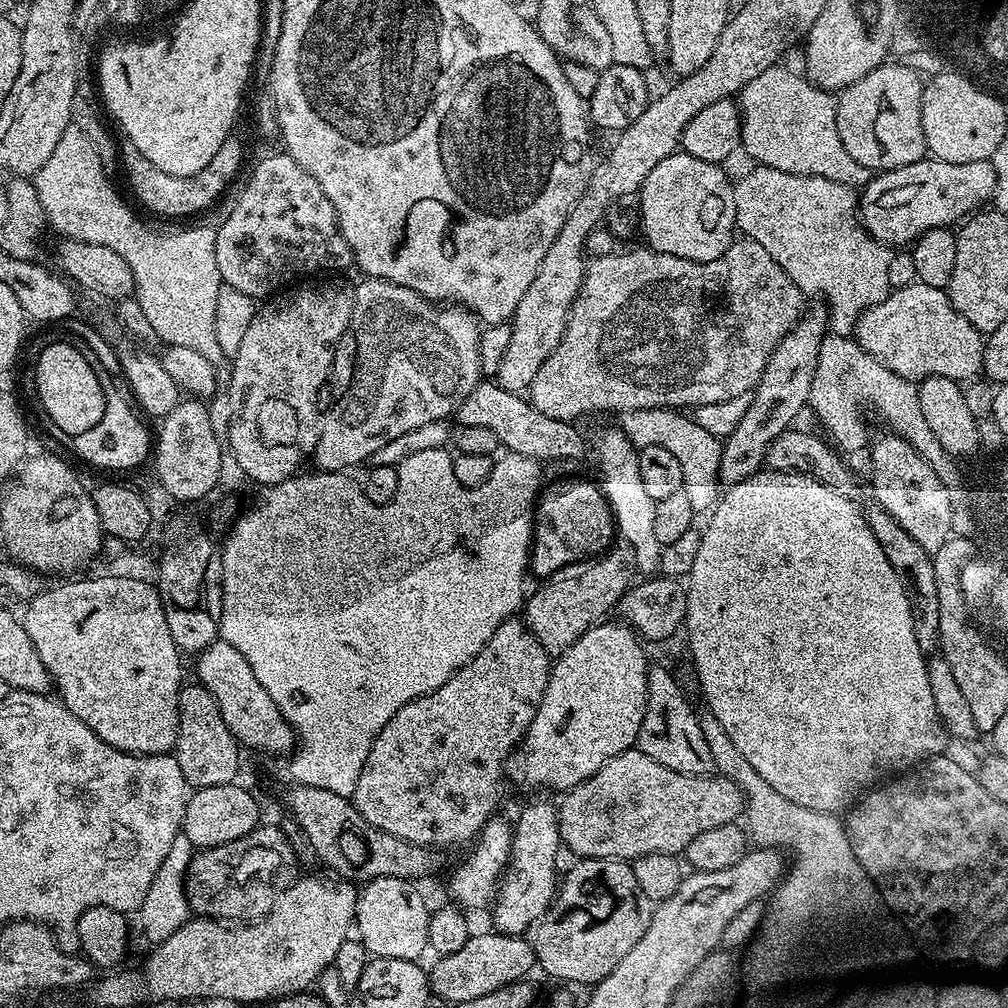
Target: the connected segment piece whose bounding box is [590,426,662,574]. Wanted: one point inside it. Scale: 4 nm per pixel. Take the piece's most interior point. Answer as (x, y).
(632, 509)

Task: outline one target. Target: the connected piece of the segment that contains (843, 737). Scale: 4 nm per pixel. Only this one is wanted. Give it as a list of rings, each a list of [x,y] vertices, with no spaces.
[[[761,470],[737,484],[727,485],[723,492],[715,501],[716,509],[708,525],[700,532],[698,552],[694,554],[694,562],[686,577],[688,601],[682,623],[685,629],[688,627],[688,648],[692,651],[700,692],[708,703],[705,704],[707,711],[722,722],[722,730],[730,734],[730,742],[738,746],[752,771],[770,782],[782,798],[790,798],[807,808],[843,809],[873,781],[883,777],[887,768],[903,769],[939,749],[936,747],[940,744],[942,725],[930,692],[926,654],[918,646],[918,638],[914,638],[912,604],[898,574],[894,574],[894,566],[890,566],[886,558],[884,547],[878,538],[874,538],[867,515],[862,508],[860,512],[850,497],[843,496],[846,494],[841,489],[832,488],[802,472]]]

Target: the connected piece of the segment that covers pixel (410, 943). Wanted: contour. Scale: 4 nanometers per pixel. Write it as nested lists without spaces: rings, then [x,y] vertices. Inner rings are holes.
[[[378,877],[367,881],[356,897],[355,931],[364,948],[373,957],[402,958],[419,961],[428,948],[428,914],[430,904],[411,880],[396,877]]]

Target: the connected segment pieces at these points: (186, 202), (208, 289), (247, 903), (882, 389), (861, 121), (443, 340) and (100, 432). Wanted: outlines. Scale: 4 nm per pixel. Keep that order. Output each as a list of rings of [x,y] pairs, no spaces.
[[[227,136],[222,146],[218,146],[214,158],[210,158],[210,162],[206,162],[206,166],[202,166],[202,170],[193,176],[175,176],[166,174],[166,170],[158,170],[158,166],[154,166],[154,162],[146,162],[138,146],[134,146],[134,142],[126,138],[119,141],[118,156],[122,161],[122,168],[124,164],[128,171],[128,184],[142,207],[149,208],[156,216],[196,216],[199,212],[206,211],[239,174],[240,167],[244,164],[244,144],[238,136]]]
[[[74,123],[58,138],[58,146],[50,158],[46,158],[46,166],[36,171],[34,183],[38,190],[38,198],[48,216],[48,224],[56,227],[61,237],[82,242],[94,242],[98,246],[110,246],[114,254],[122,254],[126,258],[126,266],[136,279],[134,298],[142,306],[146,318],[150,318],[150,326],[154,330],[156,340],[165,345],[186,346],[196,350],[210,362],[216,371],[217,381],[228,379],[229,369],[225,367],[226,357],[222,347],[218,346],[215,334],[215,307],[218,305],[218,294],[222,287],[218,262],[216,261],[216,228],[180,228],[177,232],[151,232],[134,213],[128,204],[116,193],[114,185],[108,181],[109,173],[98,158],[98,150],[94,142],[80,127]]]
[[[261,823],[250,834],[234,838],[222,846],[201,848],[189,862],[185,874],[185,896],[189,909],[197,917],[221,922],[255,922],[264,917],[278,902],[280,895],[292,885],[296,872],[296,852],[280,828]]]
[[[836,333],[825,336],[815,367],[809,407],[813,408],[825,428],[834,438],[833,443],[845,453],[858,452],[869,445],[870,435],[862,416],[864,408],[874,408],[888,422],[895,435],[910,442],[931,464],[934,474],[941,479],[948,491],[956,492],[962,484],[959,461],[942,446],[922,415],[919,387],[911,380],[890,370],[874,358],[859,343],[848,336]]]
[[[885,62],[839,93],[836,121],[842,146],[862,166],[887,170],[925,159],[928,143],[922,130],[922,94],[925,81],[915,67]]]
[[[371,278],[361,279],[361,284],[355,285],[354,310],[350,314],[350,326],[346,326],[346,334],[342,334],[340,341],[336,343],[337,353],[352,352],[352,381],[348,384],[348,389],[333,402],[328,408],[328,413],[323,413],[318,424],[316,433],[316,449],[314,451],[315,467],[321,472],[341,472],[351,470],[355,464],[363,465],[365,460],[374,451],[381,449],[388,442],[393,442],[394,438],[399,438],[407,431],[414,430],[415,427],[425,425],[435,420],[443,420],[449,417],[455,409],[459,399],[481,379],[480,371],[480,334],[478,321],[467,308],[459,306],[441,306],[439,303],[422,298],[414,290],[406,286],[398,286],[394,282],[385,280],[374,280]]]
[[[104,366],[100,368],[98,382],[104,391],[102,418],[98,418],[98,423],[90,426],[90,430],[82,430],[82,434],[71,437],[70,444],[86,463],[96,468],[136,468],[147,456],[149,459],[150,432],[148,436],[144,429],[145,421],[138,415],[133,401],[127,401],[117,393],[114,376]]]

